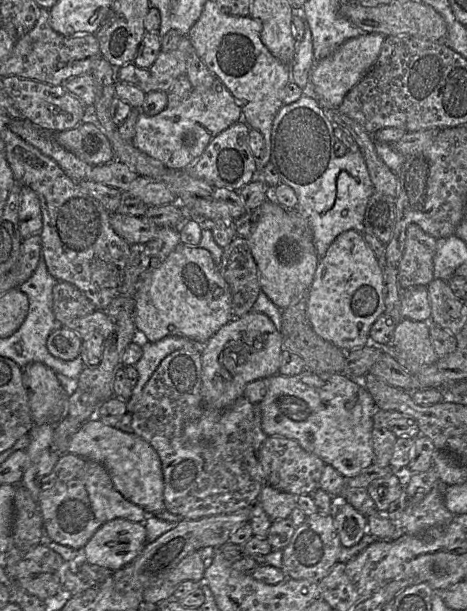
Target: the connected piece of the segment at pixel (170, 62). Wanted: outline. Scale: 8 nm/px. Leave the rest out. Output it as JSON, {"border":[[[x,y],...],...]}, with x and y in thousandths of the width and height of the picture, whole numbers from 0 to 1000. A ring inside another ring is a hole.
{"border":[[[403,59],[388,64],[379,80],[345,83],[319,111],[300,111],[287,101],[251,113],[251,131],[283,137],[310,152],[328,149],[360,151],[375,133],[398,121],[398,92],[413,77]]]}

